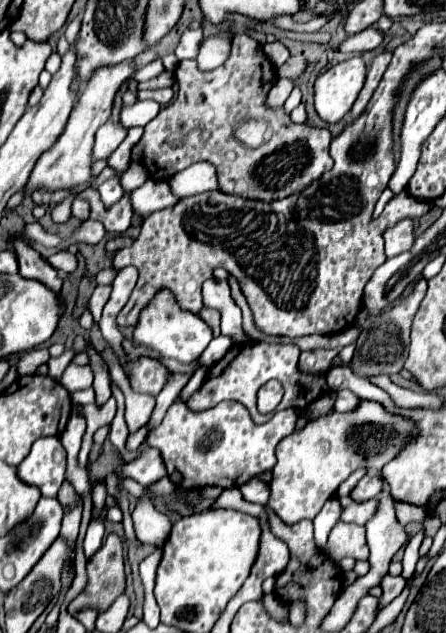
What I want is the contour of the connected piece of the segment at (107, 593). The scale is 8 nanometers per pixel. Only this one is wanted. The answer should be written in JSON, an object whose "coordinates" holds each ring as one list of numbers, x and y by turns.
{"coordinates":[[109,535,97,555,87,563,87,589,69,605,69,615,75,617,79,609,95,605,99,611,107,609,125,589,125,557,123,543,117,535]]}

